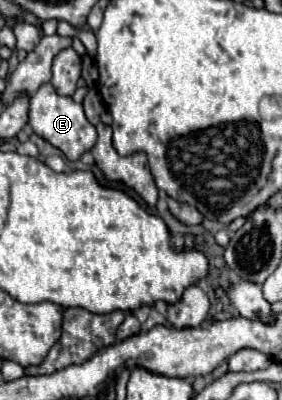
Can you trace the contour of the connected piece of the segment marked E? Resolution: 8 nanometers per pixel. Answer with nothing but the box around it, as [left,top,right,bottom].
[29,83,97,161]

